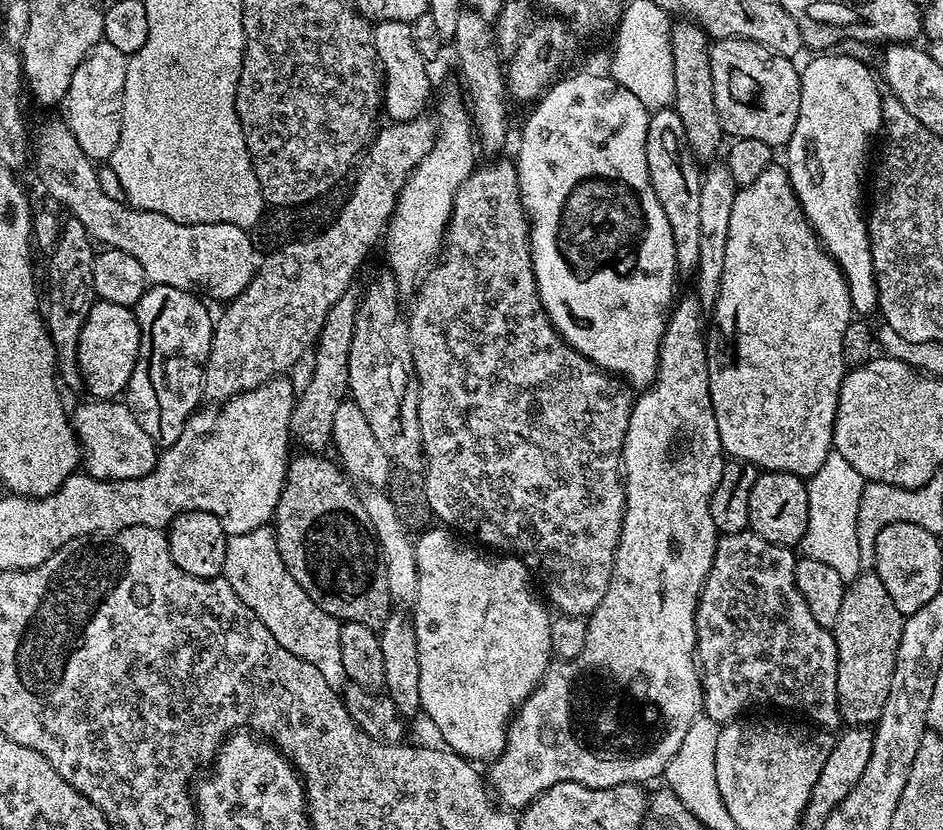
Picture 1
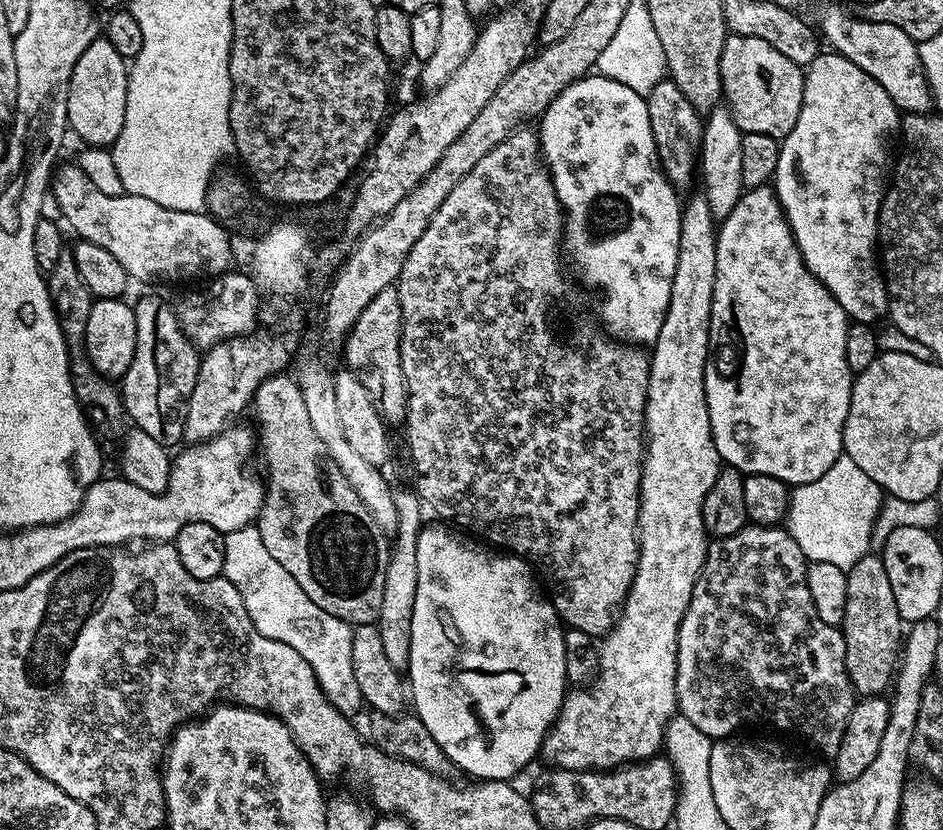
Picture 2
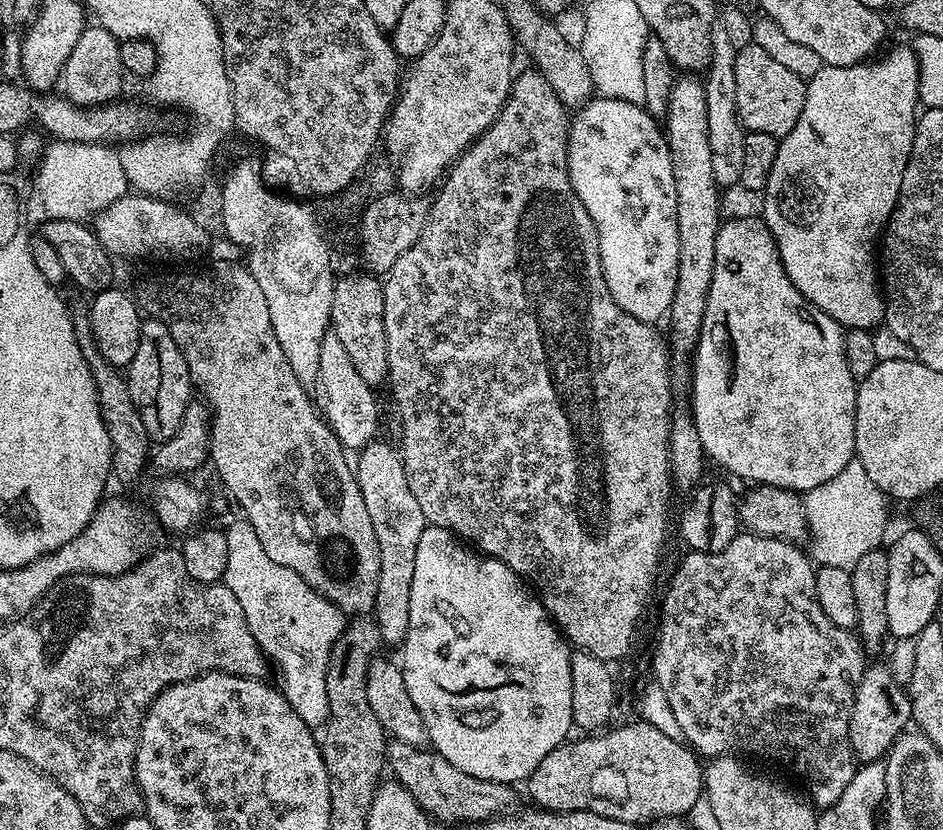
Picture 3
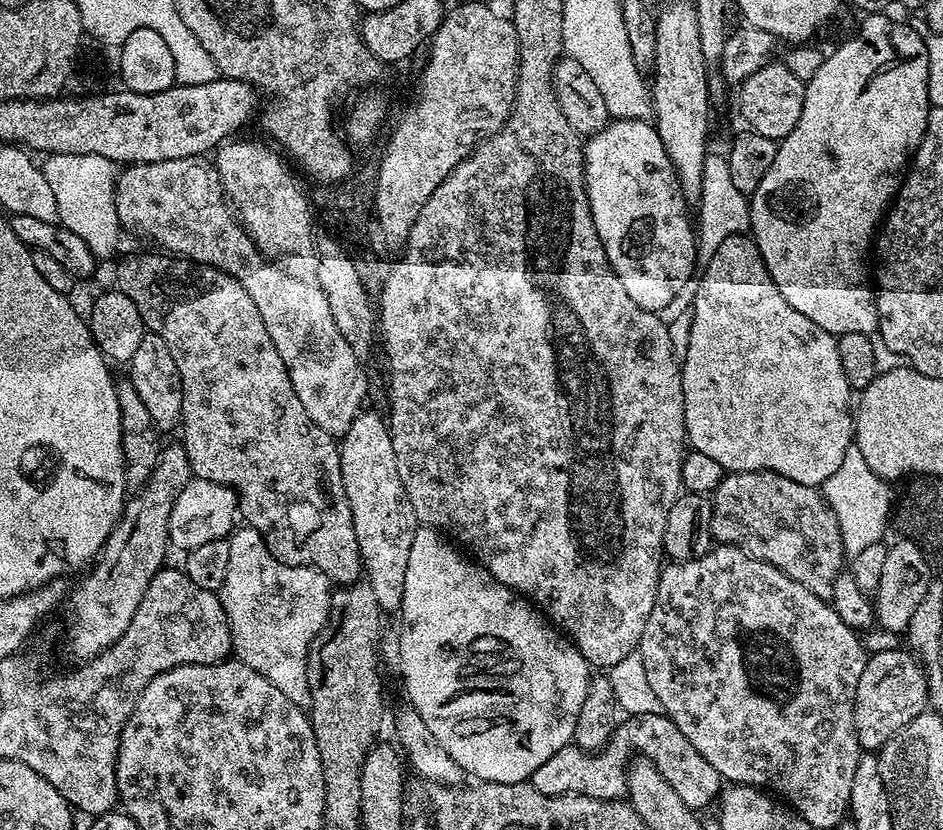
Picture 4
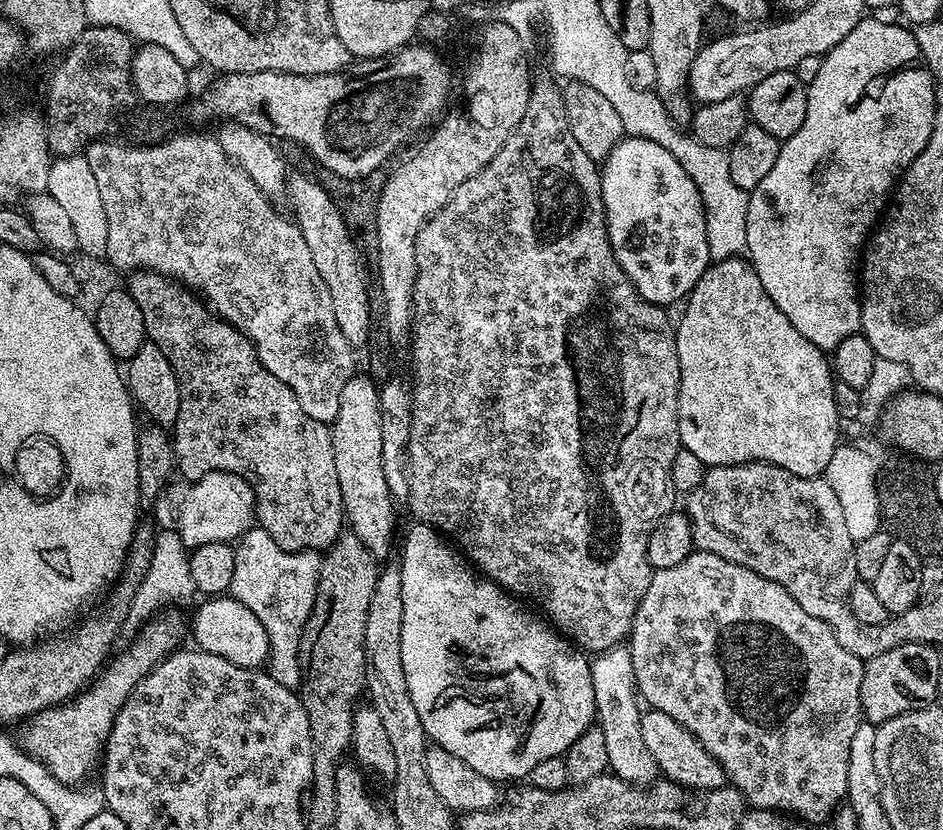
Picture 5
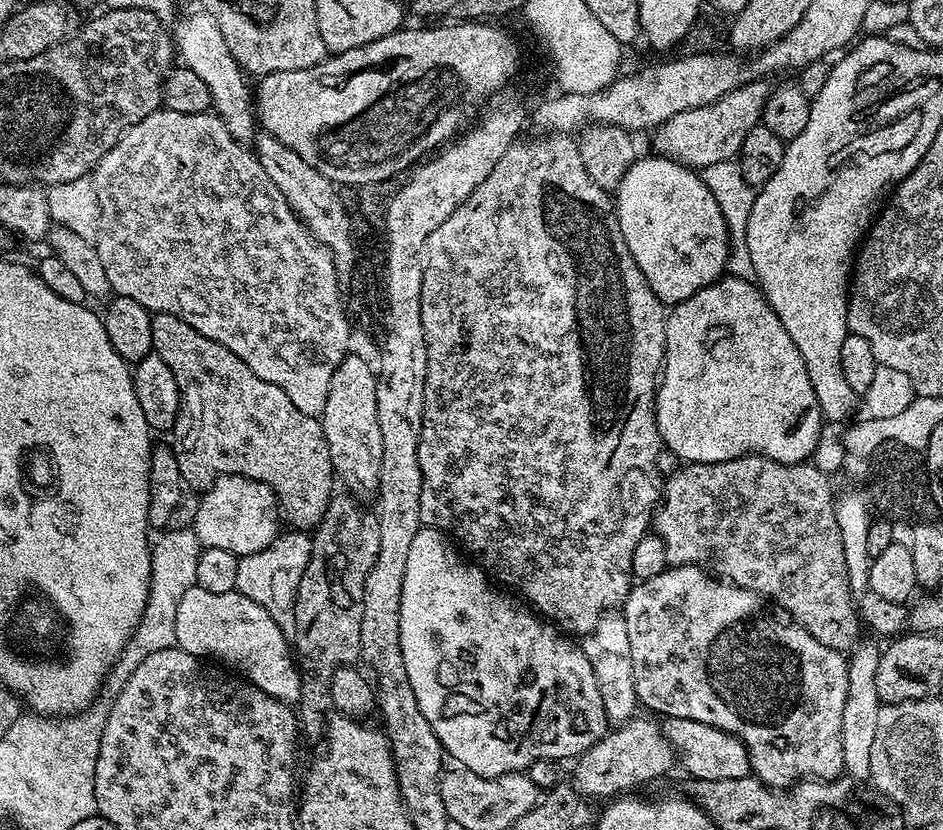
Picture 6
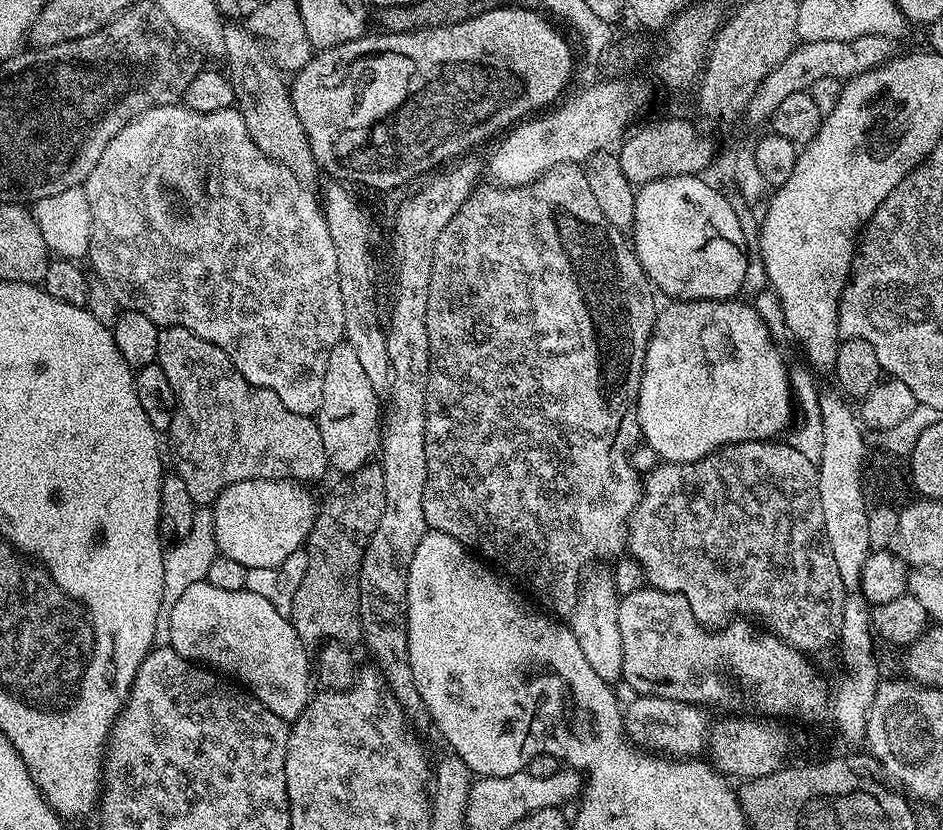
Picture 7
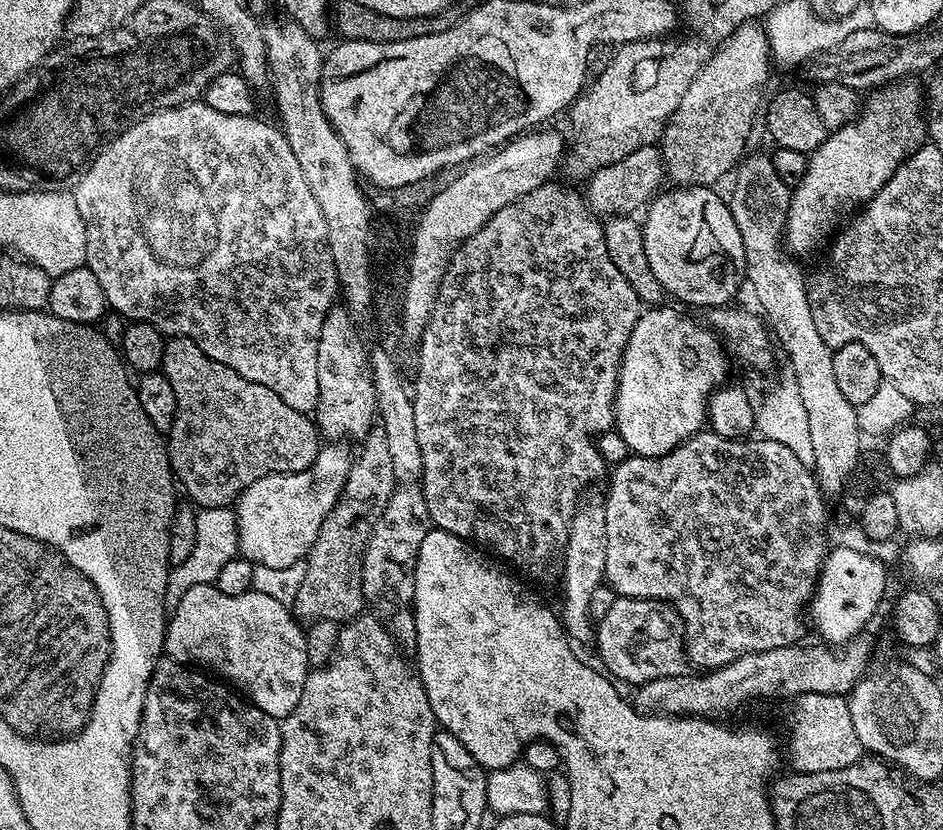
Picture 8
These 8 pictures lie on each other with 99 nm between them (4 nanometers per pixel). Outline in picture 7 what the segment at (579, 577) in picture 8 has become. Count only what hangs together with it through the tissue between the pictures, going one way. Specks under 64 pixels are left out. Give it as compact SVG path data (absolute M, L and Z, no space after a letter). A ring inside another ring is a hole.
M592 571L583 573L580 592L576 595L576 605L570 617L570 627L574 638L578 638L578 650L582 650L582 658L590 662L590 670L594 670L598 678L616 682L622 677L622 636L618 634L620 597L616 595L616 586L607 571Z

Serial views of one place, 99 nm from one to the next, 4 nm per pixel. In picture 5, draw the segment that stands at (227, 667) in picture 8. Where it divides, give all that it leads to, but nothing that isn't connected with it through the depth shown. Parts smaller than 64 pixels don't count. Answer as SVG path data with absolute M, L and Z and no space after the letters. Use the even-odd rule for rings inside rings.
M228 594L205 599L203 603L192 620L190 616L190 636L196 639L195 647L202 652L218 654L218 658L226 658L226 662L234 662L234 666L263 669L268 662L268 635L262 622Z

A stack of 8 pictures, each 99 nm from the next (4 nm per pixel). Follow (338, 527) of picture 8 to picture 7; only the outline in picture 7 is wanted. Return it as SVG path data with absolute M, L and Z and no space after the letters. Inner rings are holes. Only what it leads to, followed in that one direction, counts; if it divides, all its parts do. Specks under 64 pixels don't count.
M376 462L347 473L333 486L332 493L319 501L306 545L306 578L302 578L302 586L294 594L290 613L298 638L306 646L319 646L330 640L352 646L361 639L360 567L366 546L378 530L378 522L382 522L382 510L386 510L386 478L382 478L382 469Z

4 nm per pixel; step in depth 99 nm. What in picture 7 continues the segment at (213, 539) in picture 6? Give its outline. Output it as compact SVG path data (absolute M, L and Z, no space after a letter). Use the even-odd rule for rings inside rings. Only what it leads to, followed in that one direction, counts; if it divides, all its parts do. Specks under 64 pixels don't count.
M243 480L222 490L211 505L217 553L234 558L234 562L242 562L242 566L250 569L278 566L286 562L290 554L301 551L308 543L318 507L317 497L312 497L304 488L307 487L303 483L294 480Z

